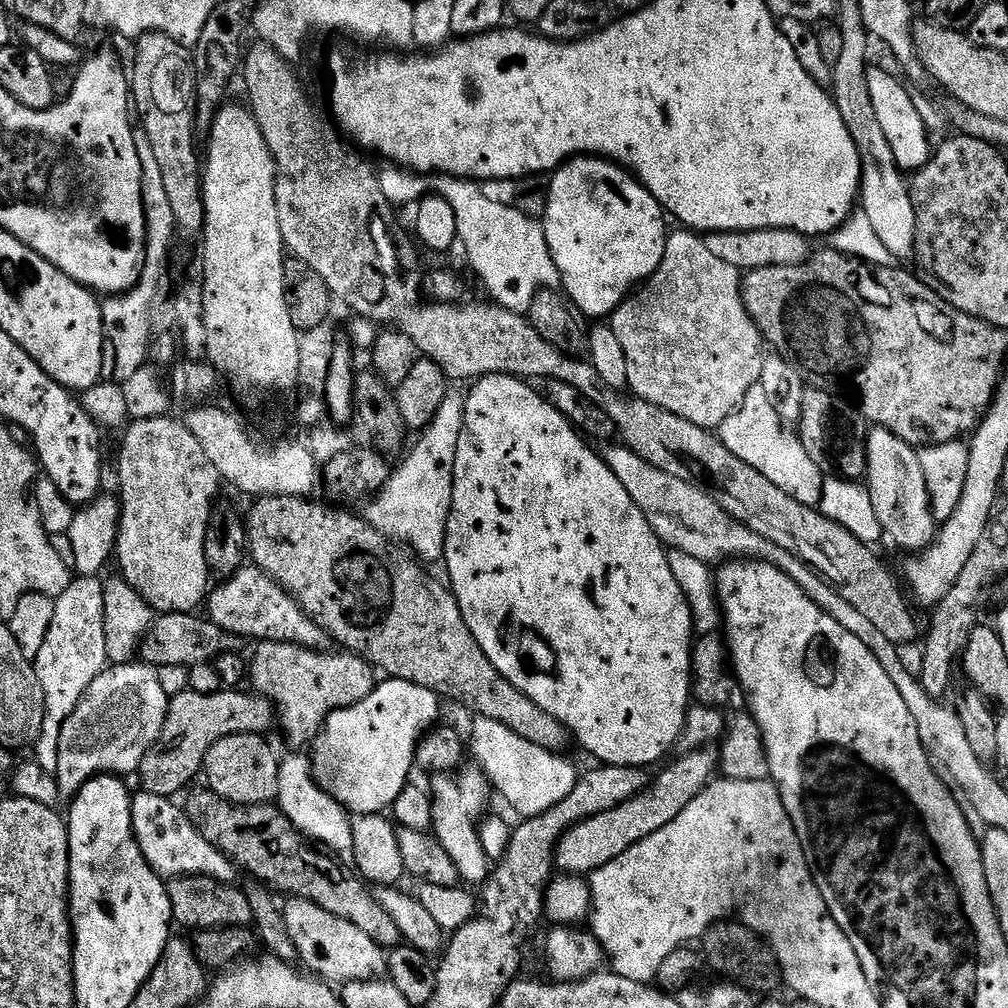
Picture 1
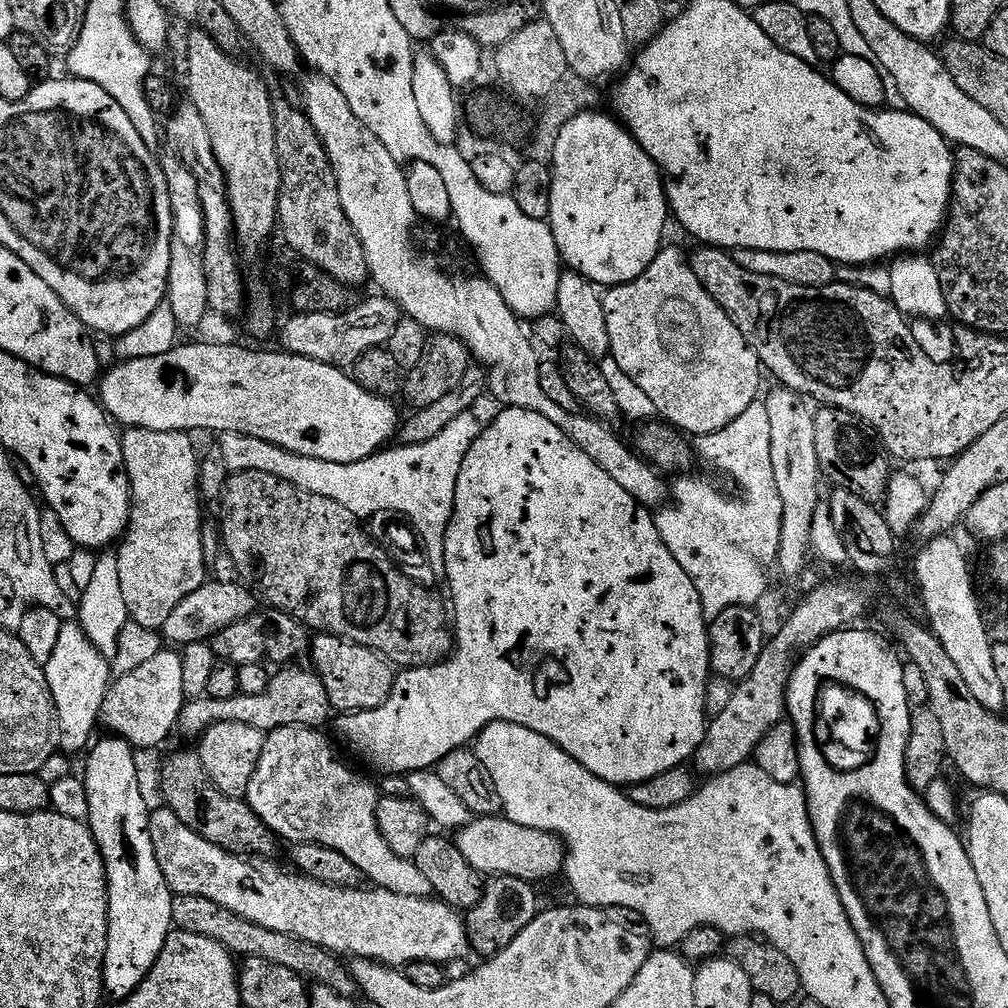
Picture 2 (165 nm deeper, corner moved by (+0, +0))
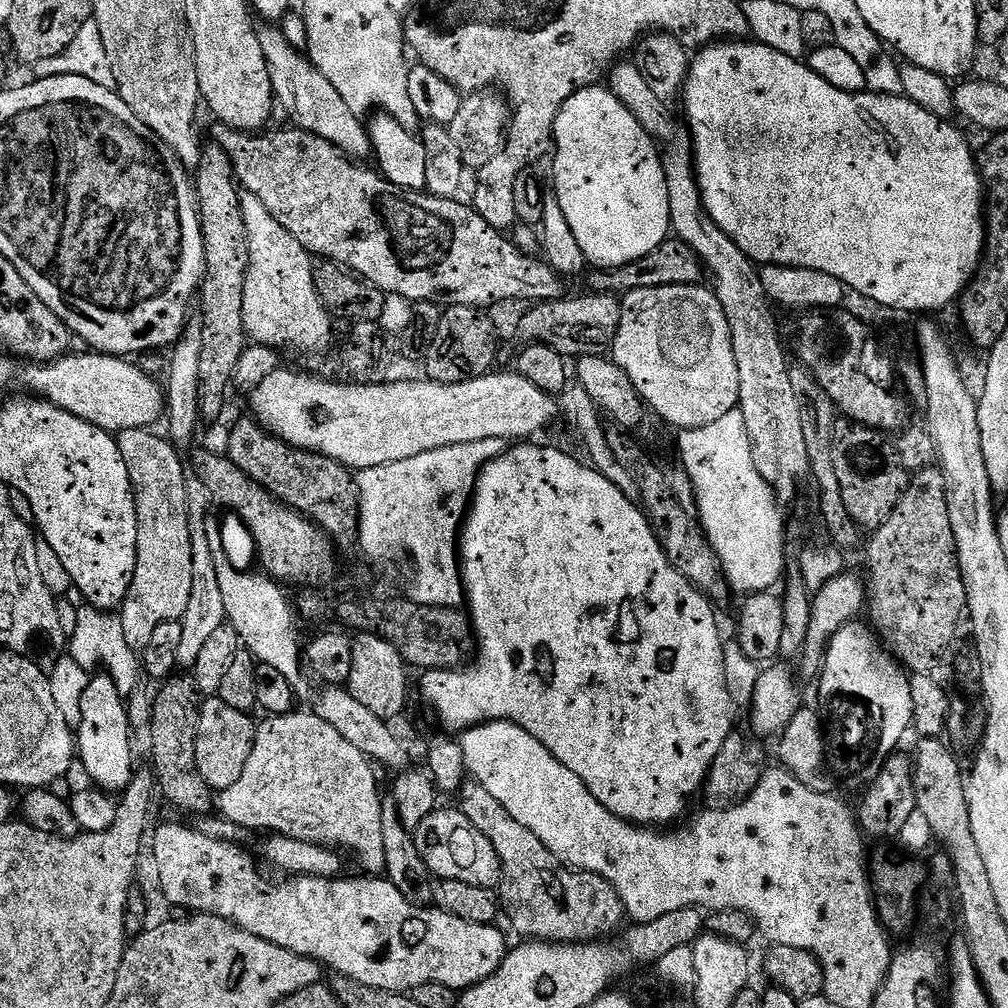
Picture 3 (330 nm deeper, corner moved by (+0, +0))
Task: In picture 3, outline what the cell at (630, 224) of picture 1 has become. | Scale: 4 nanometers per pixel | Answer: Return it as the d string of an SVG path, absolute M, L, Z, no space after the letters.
M593 86L578 90L573 94L558 114L552 131L552 140L554 148L556 144L556 161L552 164L552 180L556 183L554 195L558 206L562 206L562 214L566 214L566 222L570 222L570 230L574 232L574 239L578 242L578 246L582 246L582 254L589 265L596 264L592 266L600 270L626 266L626 262L634 262L638 258L643 258L646 254L650 254L650 250L654 250L654 246L669 239L672 232L670 198L666 195L666 174L662 174L662 162L658 158L656 144L646 134L646 130L642 130L642 126L638 126L638 120L634 118L634 114L630 114L630 110L626 110L626 106L622 106L622 102L612 91L604 86Z

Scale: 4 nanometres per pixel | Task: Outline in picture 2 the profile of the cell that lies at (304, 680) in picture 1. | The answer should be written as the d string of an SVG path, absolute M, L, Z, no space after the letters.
M316 634L310 640L310 656L311 654L311 667L326 686L328 698L337 713L369 712L390 698L397 673L393 665L374 650L342 636Z

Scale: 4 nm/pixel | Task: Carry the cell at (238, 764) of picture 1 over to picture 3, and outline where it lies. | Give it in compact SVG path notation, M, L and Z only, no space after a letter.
M219 695L209 696L201 703L196 727L196 772L202 774L202 782L206 782L213 793L230 790L230 786L242 778L242 770L250 759L250 750L254 750L257 721L252 718L247 712L226 706Z

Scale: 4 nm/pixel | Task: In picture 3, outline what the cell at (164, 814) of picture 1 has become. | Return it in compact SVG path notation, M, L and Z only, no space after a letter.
M164 824L156 833L151 833L150 844L152 840L152 860L156 863L156 872L160 875L160 888L164 891L164 896L176 908L189 908L187 911L201 916L217 916L266 942L274 942L274 946L282 946L299 956L309 956L310 959L318 961L325 969L333 968L333 973L341 976L349 976L358 982L362 982L371 988L378 990L390 990L391 992L411 993L412 989L427 984L441 984L450 986L457 990L472 988L476 984L481 984L490 974L494 974L502 966L504 957L510 951L510 944L504 941L504 936L499 932L499 927L491 924L471 924L462 922L462 918L454 918L454 914L446 914L442 909L435 906L421 906L411 904L406 898L402 898L398 886L394 886L387 878L376 879L368 874L359 874L352 876L349 880L345 878L332 878L326 876L293 876L291 878L281 879L281 884L275 884L272 880L267 880L260 873L258 865L252 861L250 851L245 850L236 844L230 842L220 842L217 839L206 838L200 834L194 826L186 828L182 824Z

